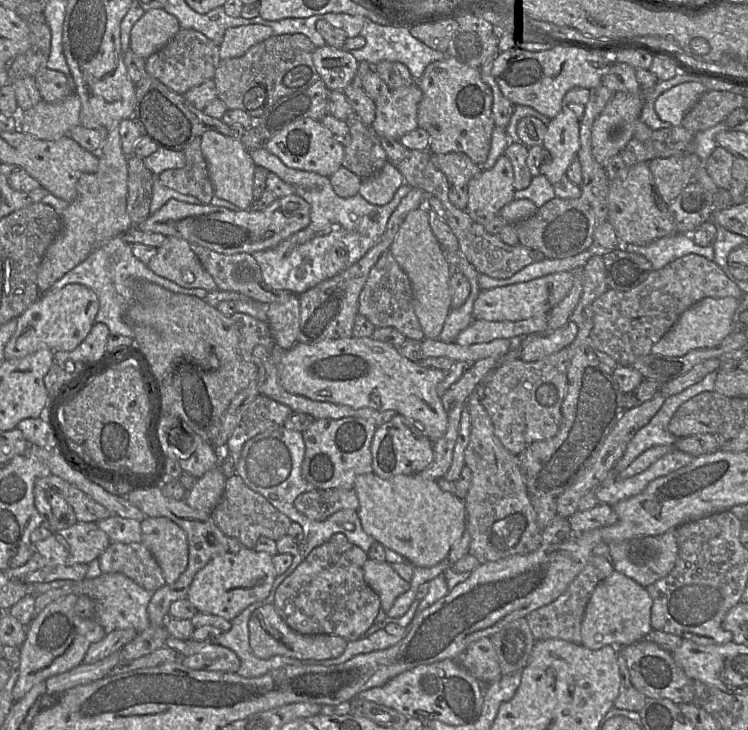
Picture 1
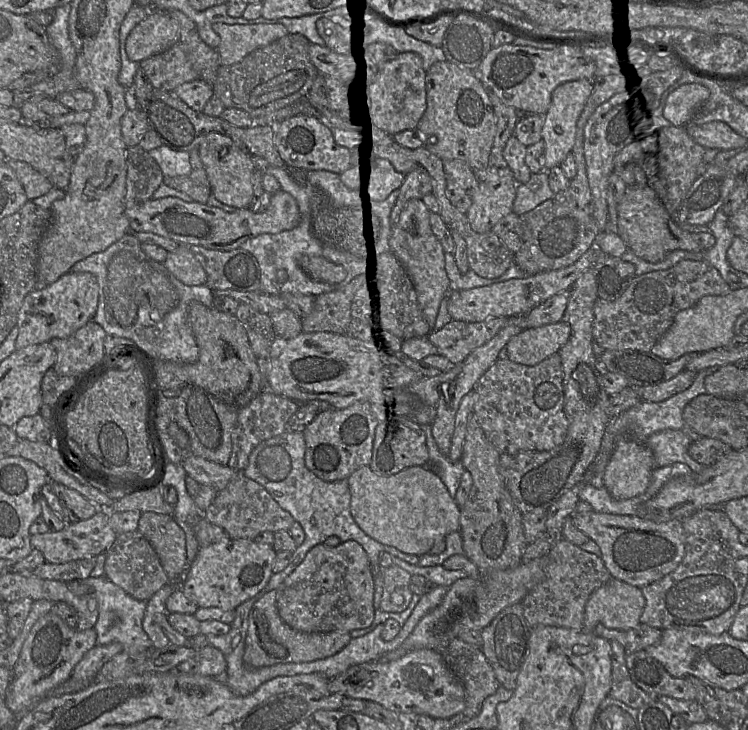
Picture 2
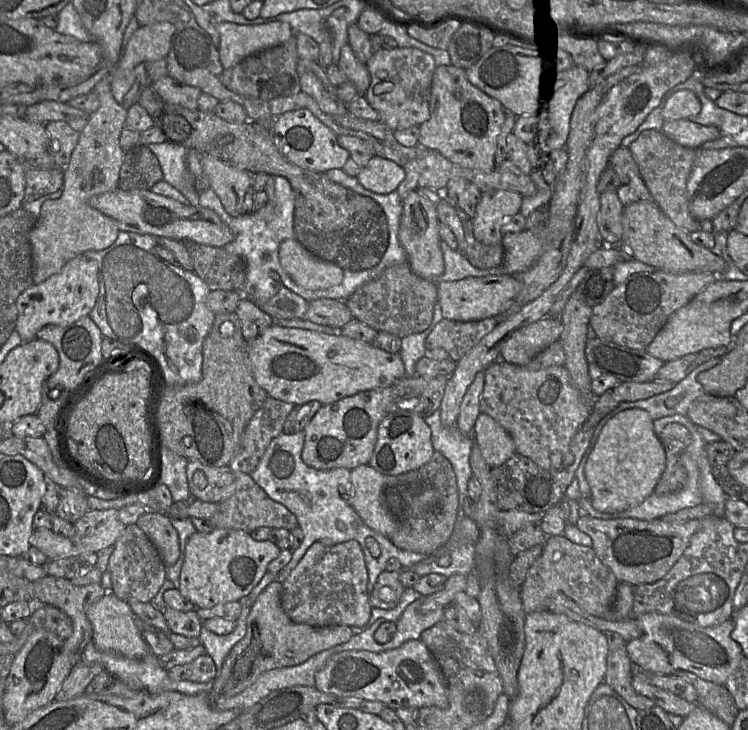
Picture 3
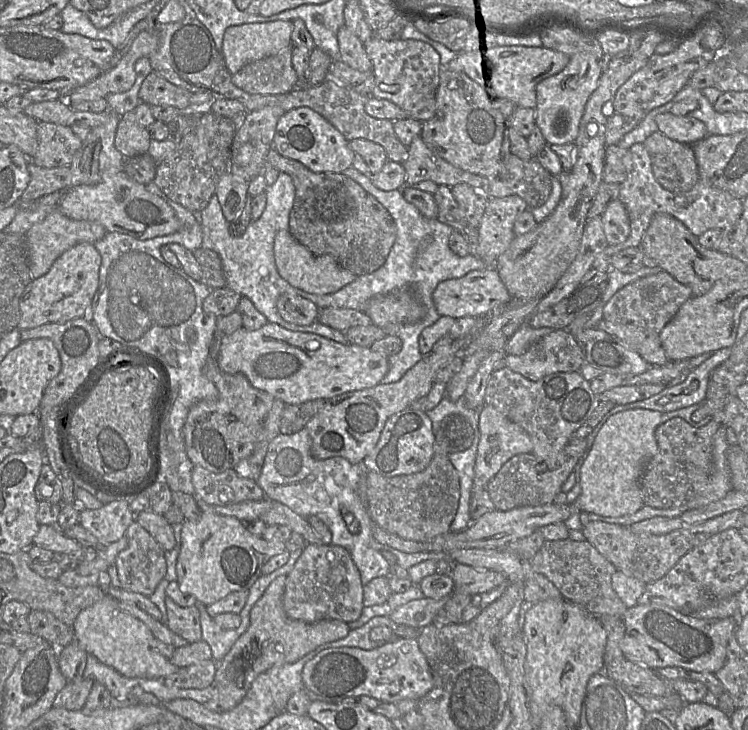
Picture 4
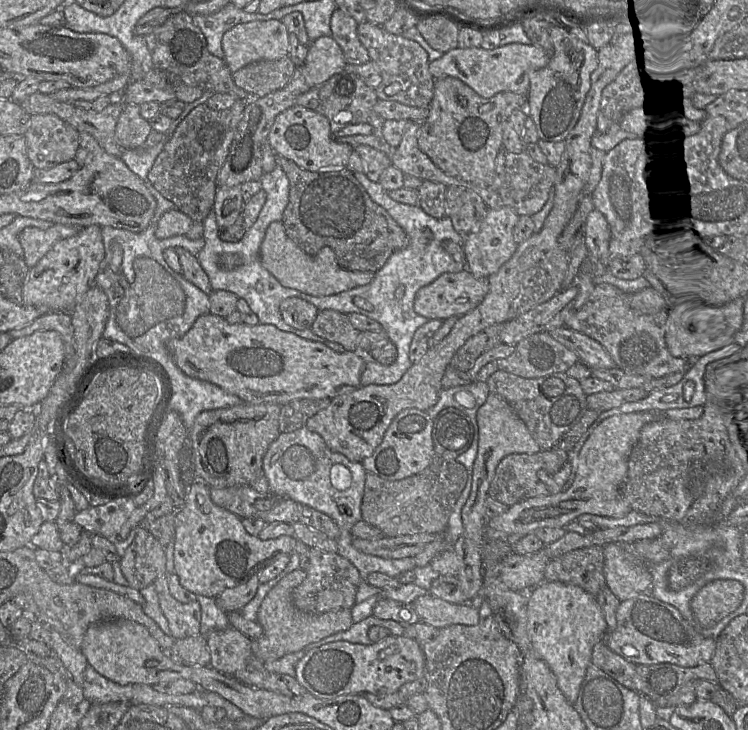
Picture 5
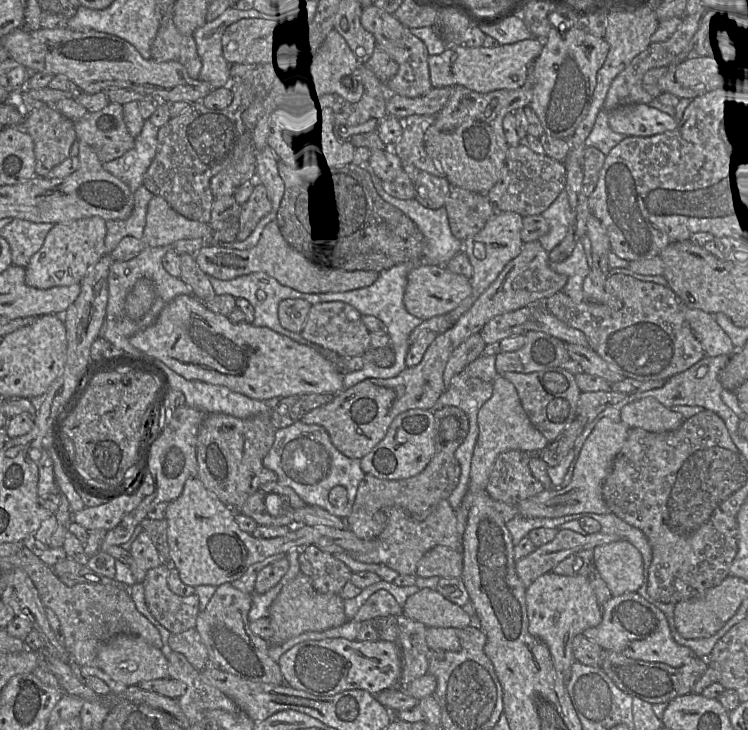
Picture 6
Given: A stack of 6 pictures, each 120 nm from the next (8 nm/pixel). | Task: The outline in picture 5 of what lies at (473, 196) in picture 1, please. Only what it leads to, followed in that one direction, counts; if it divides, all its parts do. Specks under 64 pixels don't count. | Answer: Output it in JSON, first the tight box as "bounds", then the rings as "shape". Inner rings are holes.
{"bounds":[464,207,520,279],"shape":[[[510,207],[490,209],[479,229],[465,237],[464,252],[467,269],[477,278],[488,279],[514,255],[518,244],[514,237],[514,230],[520,216]]]}

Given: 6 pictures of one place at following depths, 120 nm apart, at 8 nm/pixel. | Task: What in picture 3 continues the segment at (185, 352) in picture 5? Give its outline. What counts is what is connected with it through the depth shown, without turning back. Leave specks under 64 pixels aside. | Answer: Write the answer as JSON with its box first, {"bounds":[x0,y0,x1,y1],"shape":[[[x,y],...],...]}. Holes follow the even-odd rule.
{"bounds":[247,324,405,405],"shape":[[[273,324],[247,343],[252,374],[268,396],[302,405],[318,401],[334,403],[362,391],[386,388],[405,376],[399,353],[392,354],[371,343],[316,331],[284,328]]]}

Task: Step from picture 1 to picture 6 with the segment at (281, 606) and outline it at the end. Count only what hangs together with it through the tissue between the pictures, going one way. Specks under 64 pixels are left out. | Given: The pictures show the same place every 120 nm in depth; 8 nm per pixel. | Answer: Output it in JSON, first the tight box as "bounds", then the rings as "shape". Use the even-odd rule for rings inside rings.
{"bounds":[304,545,352,595],"shape":[[[316,545],[305,547],[304,552],[313,568],[313,588],[318,593],[339,595],[352,576],[349,567]]]}

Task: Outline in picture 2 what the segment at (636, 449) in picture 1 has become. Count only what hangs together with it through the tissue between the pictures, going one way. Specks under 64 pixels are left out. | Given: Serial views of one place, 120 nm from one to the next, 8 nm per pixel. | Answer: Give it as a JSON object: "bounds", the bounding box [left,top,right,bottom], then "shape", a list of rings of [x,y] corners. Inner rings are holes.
{"bounds":[584,365,721,488],"shape":[[[715,365],[698,371],[692,385],[688,389],[677,393],[666,400],[659,402],[641,401],[637,405],[622,412],[621,414],[615,417],[611,417],[609,423],[606,426],[600,450],[592,466],[584,475],[586,482],[596,488],[603,487],[603,473],[605,467],[609,461],[616,443],[620,441],[620,437],[622,436],[635,436],[640,441],[647,441],[647,439],[656,432],[672,429],[681,430],[683,433],[692,438],[691,428],[684,422],[682,418],[683,409],[693,398],[706,393],[704,386],[705,378],[708,375],[716,372],[720,367],[721,366]]]}

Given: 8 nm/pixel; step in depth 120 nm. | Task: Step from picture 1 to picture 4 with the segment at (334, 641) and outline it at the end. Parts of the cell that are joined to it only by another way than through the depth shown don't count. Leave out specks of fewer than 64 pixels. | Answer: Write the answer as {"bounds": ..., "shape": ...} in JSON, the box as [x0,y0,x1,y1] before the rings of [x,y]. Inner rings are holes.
{"bounds":[204,575,350,713],"shape":[[[282,575],[270,583],[251,611],[249,628],[217,663],[214,679],[217,694],[204,704],[209,710],[223,713],[233,709],[260,674],[276,665],[294,663],[320,645],[342,639],[350,632],[348,623],[341,620],[323,619],[307,623],[289,618],[283,609],[286,579],[287,576]]]}

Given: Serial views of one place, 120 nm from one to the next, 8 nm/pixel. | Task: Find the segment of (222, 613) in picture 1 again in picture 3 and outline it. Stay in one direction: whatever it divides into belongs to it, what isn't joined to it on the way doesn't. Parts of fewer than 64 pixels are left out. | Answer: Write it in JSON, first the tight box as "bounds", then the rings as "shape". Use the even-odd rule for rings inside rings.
{"bounds":[178,528,280,609],"shape":[[[214,528],[210,533],[196,531],[185,546],[178,590],[196,609],[209,609],[218,604],[239,601],[260,582],[268,564],[280,552],[270,540],[256,541],[243,530]]]}

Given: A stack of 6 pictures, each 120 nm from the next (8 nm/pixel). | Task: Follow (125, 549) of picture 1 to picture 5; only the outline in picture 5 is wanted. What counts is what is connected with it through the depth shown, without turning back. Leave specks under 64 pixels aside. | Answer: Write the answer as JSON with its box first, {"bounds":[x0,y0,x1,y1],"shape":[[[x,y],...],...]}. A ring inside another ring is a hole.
{"bounds":[119,525,166,591],"shape":[[[141,525],[119,563],[129,587],[140,591],[166,572],[166,556],[159,541]]]}

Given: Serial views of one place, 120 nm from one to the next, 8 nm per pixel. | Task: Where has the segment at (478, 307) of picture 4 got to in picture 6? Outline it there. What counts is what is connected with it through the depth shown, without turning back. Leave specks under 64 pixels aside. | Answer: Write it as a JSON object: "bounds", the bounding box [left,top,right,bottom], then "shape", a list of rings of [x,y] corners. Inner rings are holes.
{"bounds":[403,263,471,321],"shape":[[[415,263],[409,272],[403,296],[406,310],[422,321],[449,314],[471,295],[471,279],[455,274],[445,266]]]}

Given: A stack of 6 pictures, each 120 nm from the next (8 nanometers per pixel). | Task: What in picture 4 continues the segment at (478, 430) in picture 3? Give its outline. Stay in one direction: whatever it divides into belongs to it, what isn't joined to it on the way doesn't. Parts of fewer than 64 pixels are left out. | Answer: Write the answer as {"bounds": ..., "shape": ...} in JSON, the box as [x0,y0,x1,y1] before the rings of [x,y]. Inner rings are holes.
{"bounds":[473,405,533,493],"shape":[[[484,405],[481,407],[479,411],[479,432],[480,440],[476,456],[473,493],[487,489],[489,481],[511,458],[519,454],[530,454],[533,451],[533,443],[528,433],[493,406]]]}

